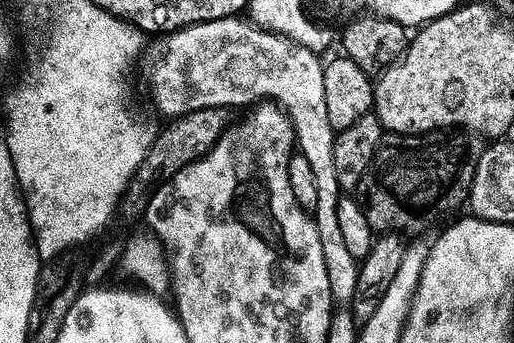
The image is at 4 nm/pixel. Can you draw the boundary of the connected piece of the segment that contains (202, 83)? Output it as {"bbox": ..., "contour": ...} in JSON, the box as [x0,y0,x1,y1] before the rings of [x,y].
{"bbox":[150,17,359,303],"contour":[[[241,17],[220,19],[212,23],[197,24],[195,27],[178,29],[171,33],[150,72],[150,96],[154,104],[166,118],[187,116],[196,110],[209,108],[249,109],[259,102],[273,102],[281,111],[290,115],[292,126],[298,140],[299,153],[308,160],[313,169],[315,186],[318,188],[318,208],[314,213],[317,233],[324,251],[325,265],[328,269],[329,286],[335,303],[353,303],[356,283],[359,281],[359,261],[349,253],[340,223],[338,208],[342,191],[336,177],[335,138],[329,119],[328,105],[325,96],[325,65],[319,55],[310,49],[300,47],[282,35],[264,30],[251,21]]]}

